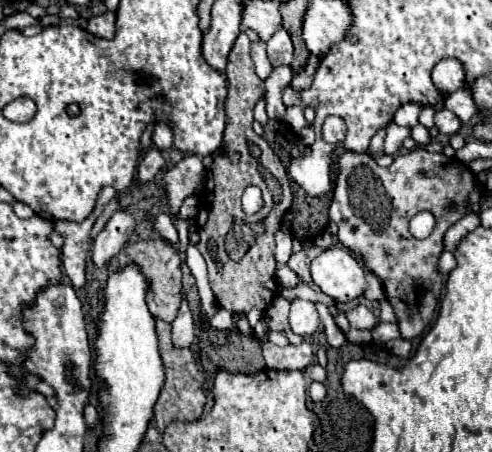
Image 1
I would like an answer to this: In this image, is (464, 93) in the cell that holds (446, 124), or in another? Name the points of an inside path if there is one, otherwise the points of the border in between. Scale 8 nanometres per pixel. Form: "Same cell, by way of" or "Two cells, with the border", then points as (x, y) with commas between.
Two cells, with the border (445, 108), (452, 111), (452, 113), (454, 113), (454, 115), (456, 115), (456, 117), (458, 117), (458, 119), (460, 119), (460, 121), (463, 124)

